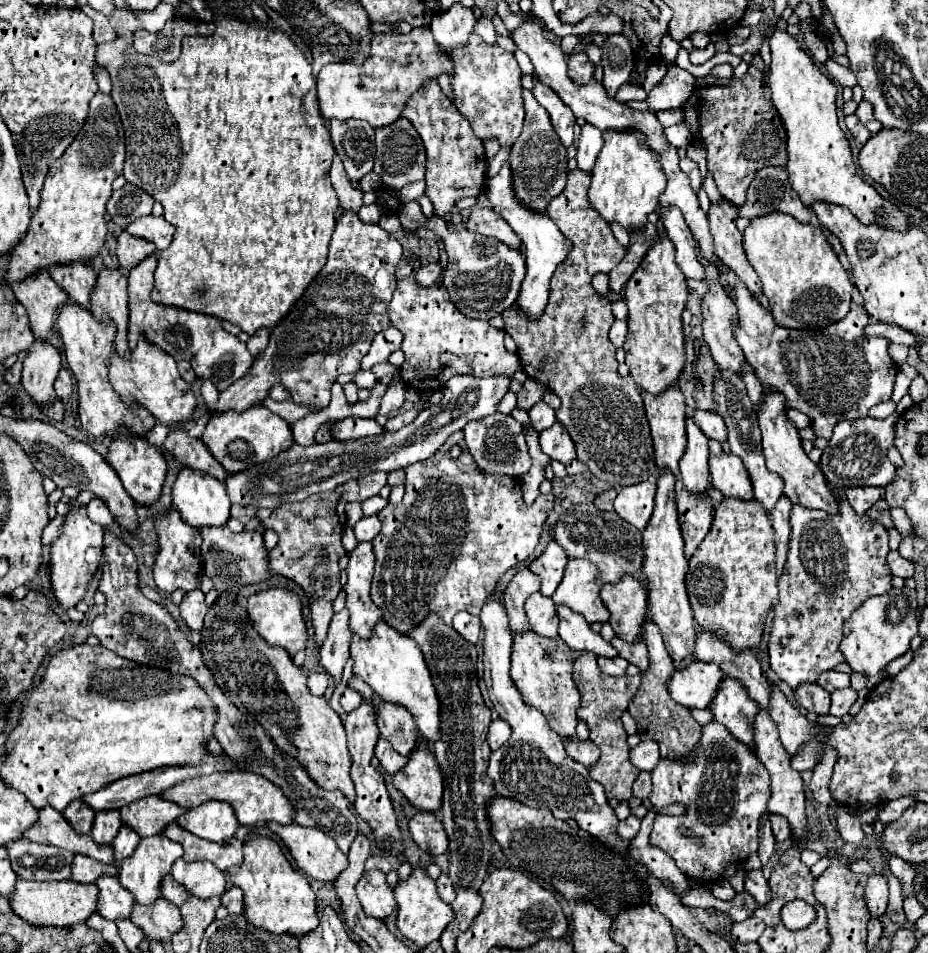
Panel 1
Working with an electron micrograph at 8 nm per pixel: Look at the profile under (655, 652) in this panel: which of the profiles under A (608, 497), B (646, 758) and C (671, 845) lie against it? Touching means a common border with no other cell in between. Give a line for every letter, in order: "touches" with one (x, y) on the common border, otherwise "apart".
A: apart
B: touches (655, 742)
C: touches (697, 743)

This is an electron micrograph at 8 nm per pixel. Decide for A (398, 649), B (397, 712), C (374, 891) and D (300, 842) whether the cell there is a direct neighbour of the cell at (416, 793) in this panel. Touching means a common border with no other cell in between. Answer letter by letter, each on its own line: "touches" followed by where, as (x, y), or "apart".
A: touches (425, 739)
B: touches (414, 746)
C: apart
D: apart

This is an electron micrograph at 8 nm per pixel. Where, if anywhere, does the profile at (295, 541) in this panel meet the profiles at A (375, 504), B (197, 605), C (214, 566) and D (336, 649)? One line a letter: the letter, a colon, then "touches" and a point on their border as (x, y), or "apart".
A: touches (369, 497)
B: apart
C: touches (268, 562)
D: touches (327, 630)

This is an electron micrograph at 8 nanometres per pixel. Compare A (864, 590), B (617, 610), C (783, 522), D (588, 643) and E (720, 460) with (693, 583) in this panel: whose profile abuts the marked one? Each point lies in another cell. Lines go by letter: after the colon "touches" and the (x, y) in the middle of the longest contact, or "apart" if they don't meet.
A: touches (778, 591)
B: apart
C: touches (774, 544)
D: apart
E: touches (738, 497)

